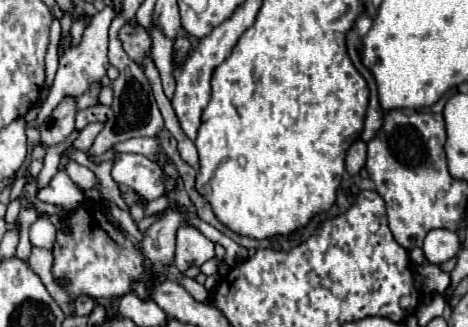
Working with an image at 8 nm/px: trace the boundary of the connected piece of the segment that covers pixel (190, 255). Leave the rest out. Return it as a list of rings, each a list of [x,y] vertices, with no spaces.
[[[194,225],[180,227],[176,235],[176,269],[180,273],[186,273],[188,267],[200,267],[208,259],[214,259],[214,243],[206,239]]]

